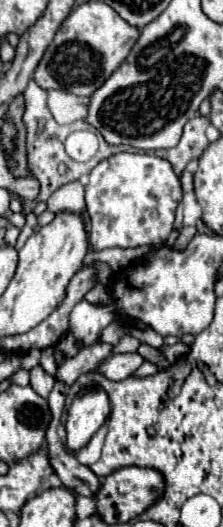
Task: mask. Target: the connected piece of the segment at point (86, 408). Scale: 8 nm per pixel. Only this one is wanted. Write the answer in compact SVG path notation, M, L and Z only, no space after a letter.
M88 389L74 397L70 409L68 409L68 421L66 421L66 433L68 439L64 447L70 453L78 453L90 437L106 423L110 415L110 401L104 389Z

